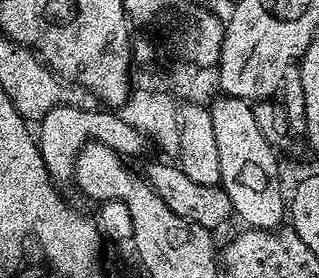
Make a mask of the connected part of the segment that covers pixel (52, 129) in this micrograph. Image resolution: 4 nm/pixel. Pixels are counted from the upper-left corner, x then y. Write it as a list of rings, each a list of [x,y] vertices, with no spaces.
[[[58,106],[38,121],[38,128],[40,133],[37,131],[34,139],[40,146],[42,162],[46,164],[46,170],[52,179],[57,182],[72,180],[72,163],[76,160],[78,145],[85,144],[87,140],[102,142],[125,158],[138,155],[146,145],[144,133],[130,126],[130,122],[122,122],[120,115],[112,110],[75,112],[70,106]]]

